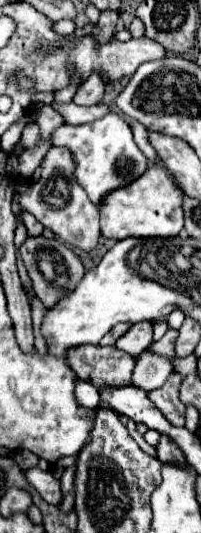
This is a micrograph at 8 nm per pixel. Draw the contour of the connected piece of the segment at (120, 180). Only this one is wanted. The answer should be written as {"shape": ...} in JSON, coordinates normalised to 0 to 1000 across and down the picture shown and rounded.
{"shape":[[[567,212],[517,216],[507,223],[478,223],[438,235],[308,235],[269,246],[259,268],[289,276],[328,276],[358,287],[368,310],[378,310],[378,343],[438,362],[448,377],[498,388],[517,370],[557,362],[567,355],[627,351],[637,343],[677,340],[716,321],[736,298],[706,291],[706,283],[677,276],[657,261],[647,235]]]}

